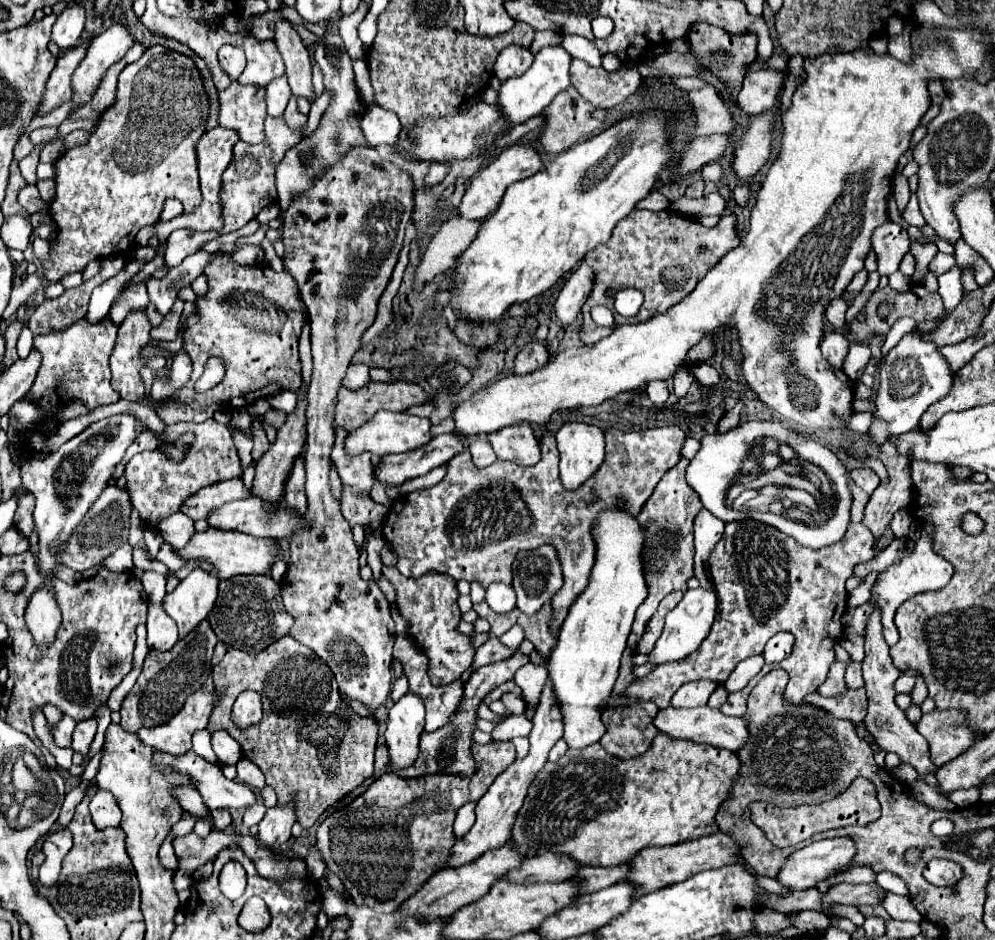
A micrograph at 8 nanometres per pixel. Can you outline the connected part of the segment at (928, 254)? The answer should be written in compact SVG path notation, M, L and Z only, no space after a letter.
M911 241L911 253L917 259L917 269L911 277L911 283L917 285L917 283L923 283L923 275L927 271L927 265L931 263L931 259L937 253L937 245L935 243L915 243L915 241Z

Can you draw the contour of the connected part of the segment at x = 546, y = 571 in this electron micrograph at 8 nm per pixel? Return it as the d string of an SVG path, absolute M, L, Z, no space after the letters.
M543 545L533 551L521 551L517 563L513 565L513 587L517 593L517 609L525 615L535 615L545 603L549 603L555 593L563 587L561 559L553 545Z

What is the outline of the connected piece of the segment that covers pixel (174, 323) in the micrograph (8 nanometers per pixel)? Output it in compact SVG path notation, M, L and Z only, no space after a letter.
M179 299L175 301L173 309L169 315L165 315L163 323L159 327L153 327L151 331L151 337L157 339L157 341L167 341L167 343L177 343L179 341L179 315L183 311L183 305L179 305Z

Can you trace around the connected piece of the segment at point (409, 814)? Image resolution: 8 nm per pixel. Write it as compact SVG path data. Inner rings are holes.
M493 741L489 745L473 743L471 753L477 763L477 771L471 777L435 773L403 779L395 773L383 773L365 793L341 809L341 817L333 813L319 823L317 845L327 867L351 891L355 903L369 905L375 911L393 911L451 859L451 849L455 845L453 821L457 811L469 801L479 801L493 779L515 761L515 747L511 741ZM401 853L409 853L411 857L409 867L403 869L403 883Z

